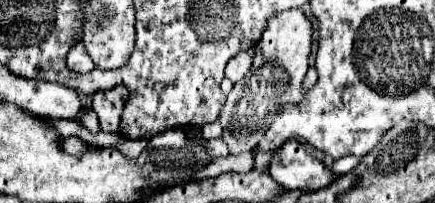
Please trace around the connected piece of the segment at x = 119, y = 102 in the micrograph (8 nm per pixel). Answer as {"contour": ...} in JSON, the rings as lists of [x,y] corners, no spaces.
{"contour":[[[116,86],[112,90],[100,90],[94,94],[92,110],[96,112],[96,116],[100,120],[102,132],[118,130],[118,122],[120,122],[120,114],[122,114],[126,96],[128,96],[128,92],[124,90],[124,86]]]}

